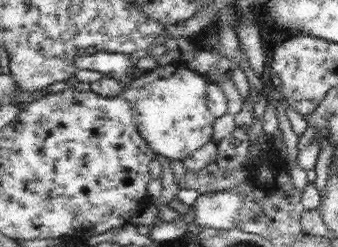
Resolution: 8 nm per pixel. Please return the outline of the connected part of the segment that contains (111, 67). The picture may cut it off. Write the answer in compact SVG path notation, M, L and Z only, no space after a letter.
M99 51L92 55L79 54L76 60L78 68L97 70L103 76L109 76L119 83L119 95L123 94L141 71L133 62L130 54L122 52Z

